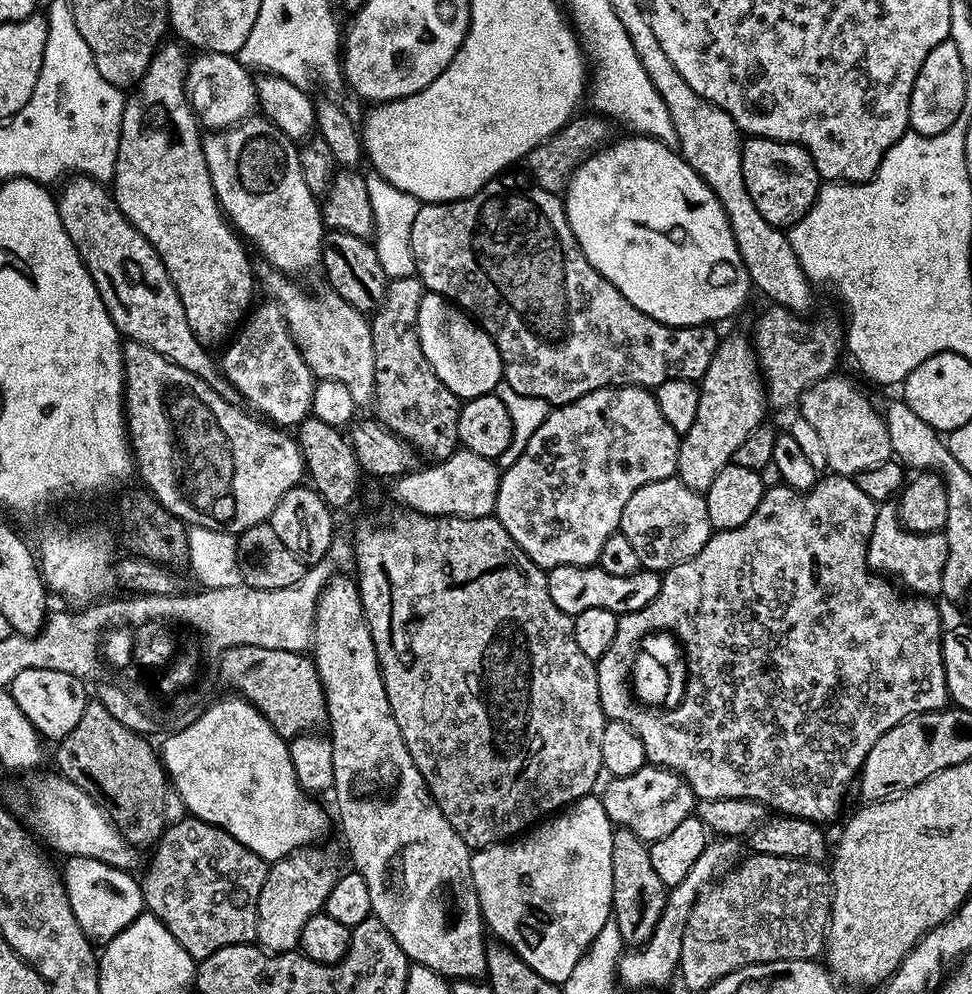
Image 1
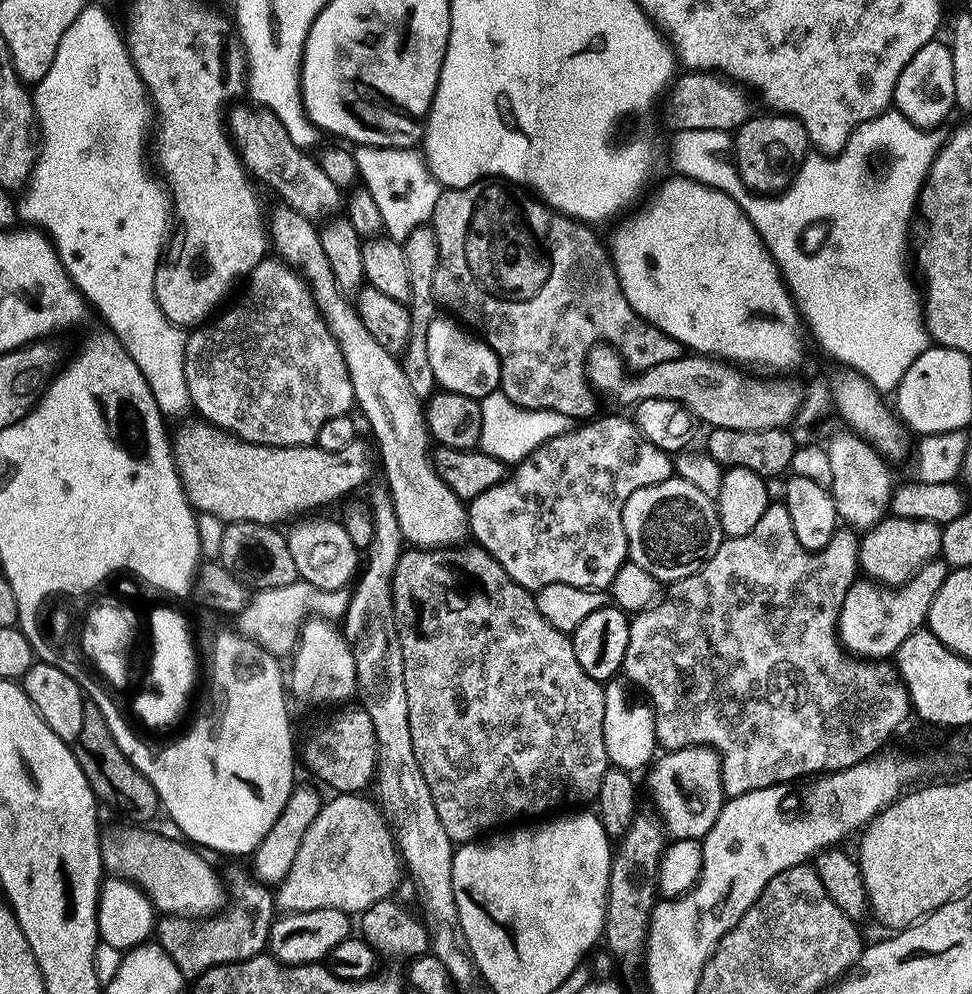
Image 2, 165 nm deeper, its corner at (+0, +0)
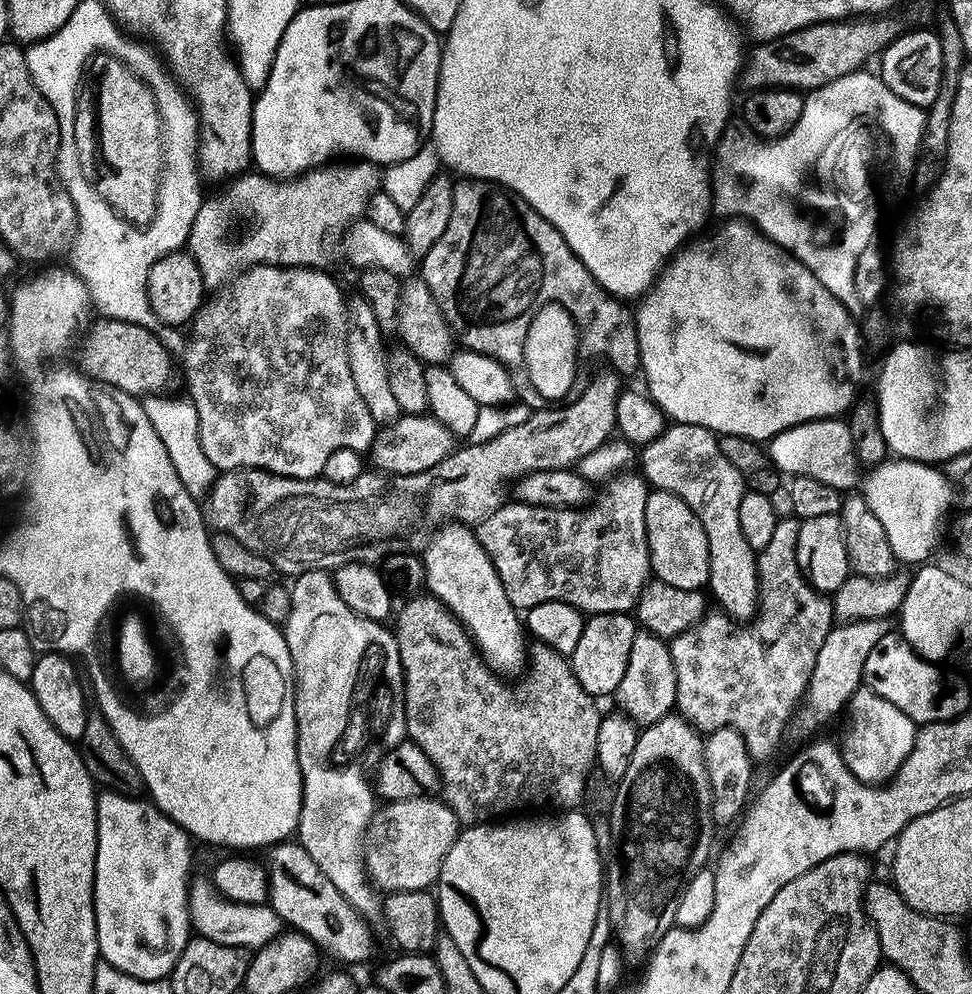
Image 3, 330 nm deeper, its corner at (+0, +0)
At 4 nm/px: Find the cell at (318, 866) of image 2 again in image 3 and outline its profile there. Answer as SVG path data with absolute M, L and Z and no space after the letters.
M431 795L385 803L368 825L370 843L364 854L368 879L385 893L431 889L440 878L442 862L461 828L460 821L443 799Z

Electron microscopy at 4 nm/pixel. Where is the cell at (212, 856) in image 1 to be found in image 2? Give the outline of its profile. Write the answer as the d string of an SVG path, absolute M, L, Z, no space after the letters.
M232 868L228 880L226 876L226 896L228 909L226 904L219 914L209 915L199 922L190 916L171 914L161 915L155 921L155 939L185 978L198 977L214 966L249 960L268 948L268 935L274 919L273 889L261 884L251 871Z

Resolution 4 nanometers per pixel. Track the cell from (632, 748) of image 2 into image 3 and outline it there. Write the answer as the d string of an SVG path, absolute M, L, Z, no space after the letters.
M637 631L632 638L628 651L626 674L622 674L622 682L618 682L614 693L615 707L624 715L629 716L637 726L647 726L658 722L663 716L669 715L676 707L676 675L672 661L671 647L652 632Z

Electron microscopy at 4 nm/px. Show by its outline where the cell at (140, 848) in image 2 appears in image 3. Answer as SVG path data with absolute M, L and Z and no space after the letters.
M208 882L191 885L188 893L188 914L191 927L199 935L222 946L257 950L264 944L270 943L282 932L282 921L267 903L235 904L232 900L225 900Z

